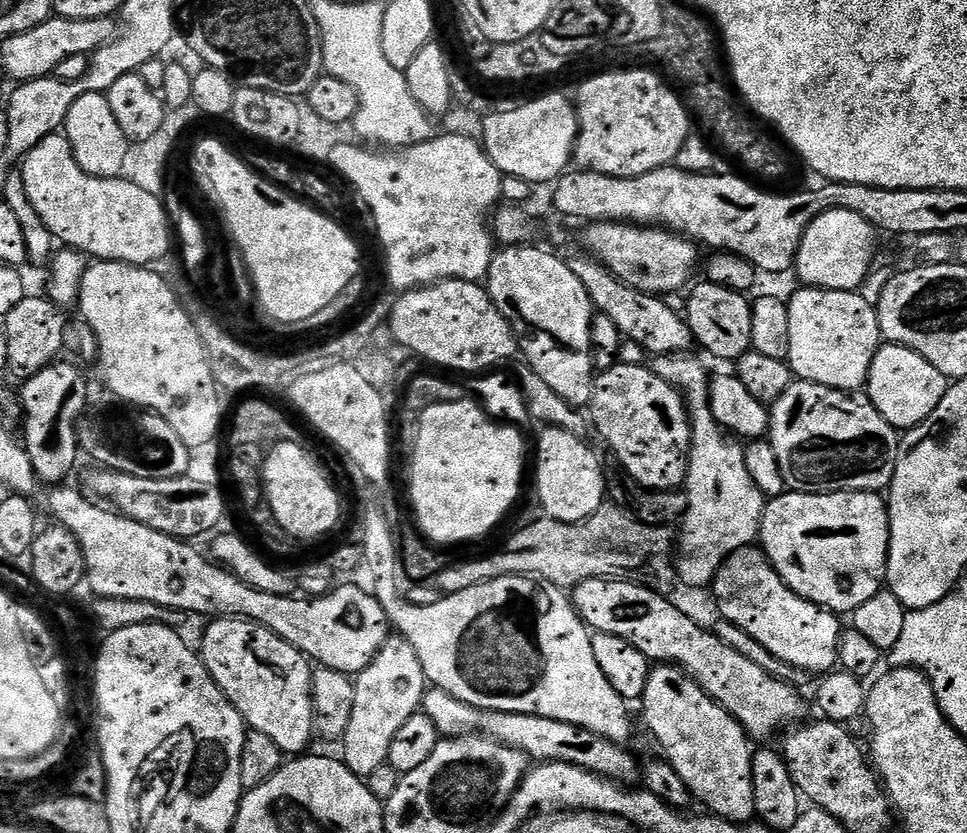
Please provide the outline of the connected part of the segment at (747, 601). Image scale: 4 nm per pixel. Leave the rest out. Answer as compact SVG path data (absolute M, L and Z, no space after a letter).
M759 547L740 548L724 561L716 572L714 593L720 604L721 617L734 626L746 630L750 638L758 638L758 642L762 642L762 646L766 646L766 650L770 650L774 658L782 658L782 662L801 668L809 674L815 672L827 674L837 667L838 642L842 631L841 617L831 612L829 608L820 608L814 602L794 594L794 590L786 586L786 582L777 574L776 568Z

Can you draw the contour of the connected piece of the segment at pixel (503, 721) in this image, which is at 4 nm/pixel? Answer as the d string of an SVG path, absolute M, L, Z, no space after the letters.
M429 687L424 695L422 712L423 715L431 718L441 737L444 738L473 734L491 736L492 739L506 746L525 752L536 762L573 764L625 786L635 785L638 780L638 764L636 768L635 758L624 749L627 747L623 743L607 740L605 736L574 726L570 722L558 722L554 718L542 718L530 714L491 712L485 708L475 708L446 694L446 690L434 687Z

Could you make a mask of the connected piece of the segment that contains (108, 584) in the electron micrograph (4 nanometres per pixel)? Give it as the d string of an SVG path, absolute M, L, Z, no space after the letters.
M56 486L49 491L52 493L48 496L48 508L52 511L51 519L70 530L74 538L78 538L86 562L86 584L97 592L97 597L154 602L163 608L187 612L193 617L252 620L255 624L266 626L274 634L281 636L286 643L293 644L309 661L349 674L363 671L389 638L388 616L371 591L363 592L352 584L344 584L341 588L333 587L323 596L295 600L297 597L292 594L279 596L266 590L251 588L229 569L209 559L205 553L204 557L198 549L192 548L196 546L191 543L162 534L150 526L142 526L142 522L134 522L129 516L122 516L111 507L89 498L83 491L80 493L78 489L68 487Z

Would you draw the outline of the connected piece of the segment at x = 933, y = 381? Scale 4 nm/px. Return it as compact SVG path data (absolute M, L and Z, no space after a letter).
M885 343L876 349L868 364L866 395L872 405L897 430L917 428L942 402L948 393L950 381L938 369L930 366L922 354L900 344Z

